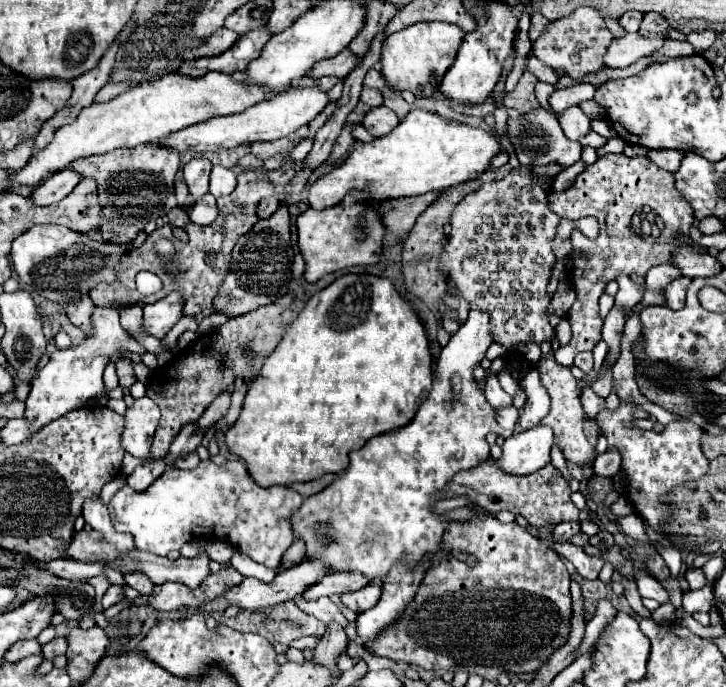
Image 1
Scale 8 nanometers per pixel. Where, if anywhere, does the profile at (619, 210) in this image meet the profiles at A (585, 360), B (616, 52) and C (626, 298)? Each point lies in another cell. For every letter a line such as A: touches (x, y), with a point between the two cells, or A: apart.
A: touches (580, 352)
B: apart
C: touches (622, 273)

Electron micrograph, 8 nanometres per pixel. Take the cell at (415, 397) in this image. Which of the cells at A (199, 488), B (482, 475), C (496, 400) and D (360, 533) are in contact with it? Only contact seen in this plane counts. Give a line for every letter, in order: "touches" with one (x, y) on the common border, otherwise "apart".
A: touches (255, 481)
B: apart
C: apart
D: touches (395, 429)

